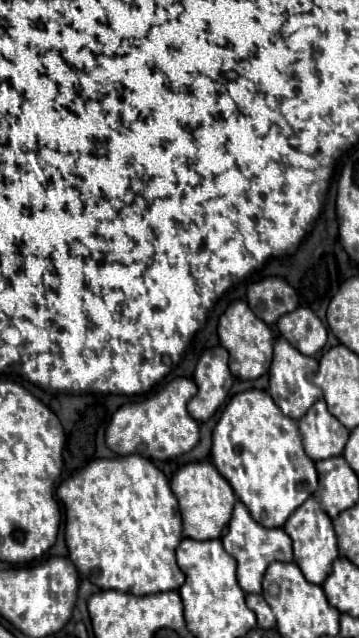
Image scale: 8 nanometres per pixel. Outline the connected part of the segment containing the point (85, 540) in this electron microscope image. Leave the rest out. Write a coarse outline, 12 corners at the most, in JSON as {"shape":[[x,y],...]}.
{"shape":[[142,455],[56,489],[100,589],[176,591],[176,497]]}

